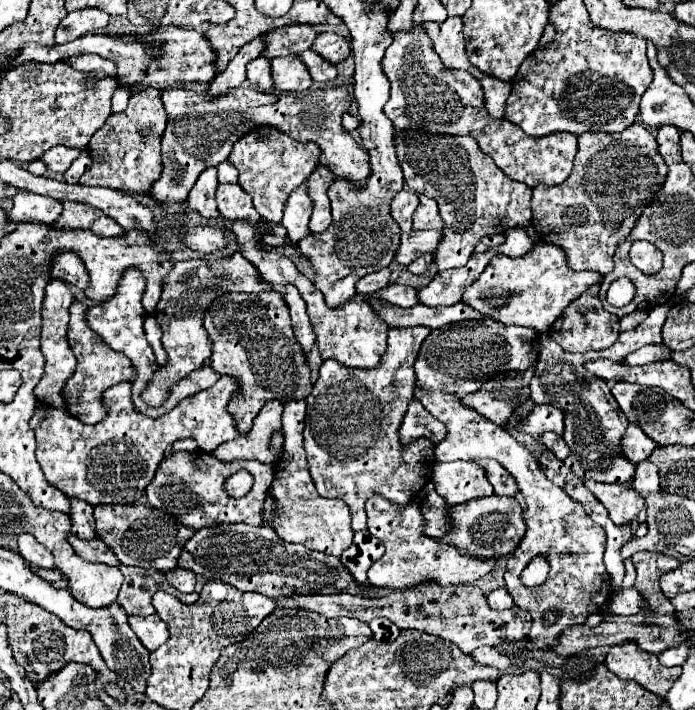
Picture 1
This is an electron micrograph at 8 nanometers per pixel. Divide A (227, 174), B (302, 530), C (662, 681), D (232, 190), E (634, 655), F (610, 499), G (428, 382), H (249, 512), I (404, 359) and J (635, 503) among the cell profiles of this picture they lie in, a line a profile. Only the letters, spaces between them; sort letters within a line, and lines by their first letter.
A
B
C E
D
F J
G
H
I

